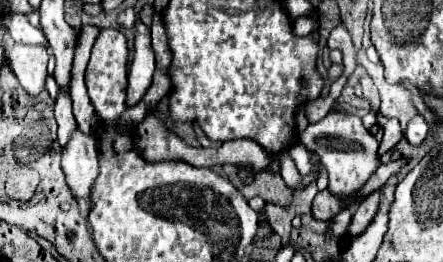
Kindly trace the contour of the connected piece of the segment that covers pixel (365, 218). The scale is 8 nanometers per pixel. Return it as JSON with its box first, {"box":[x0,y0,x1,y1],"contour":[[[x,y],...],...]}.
{"box":[349,190,381,236],"contour":[[[375,190],[375,192],[367,194],[367,196],[357,204],[355,214],[353,214],[353,220],[351,220],[351,224],[349,224],[349,234],[351,234],[351,236],[357,236],[357,234],[361,234],[361,232],[367,228],[367,224],[373,220],[373,216],[375,216],[375,212],[377,212],[377,208],[379,208],[379,200],[381,200],[381,192]]]}

